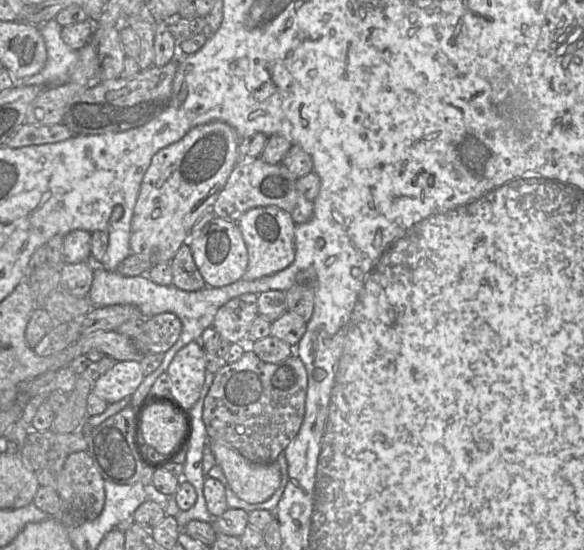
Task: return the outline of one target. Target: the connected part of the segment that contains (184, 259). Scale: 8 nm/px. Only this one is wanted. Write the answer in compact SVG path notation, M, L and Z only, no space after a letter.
M183 244L171 261L172 285L184 291L198 291L206 287L188 244Z

